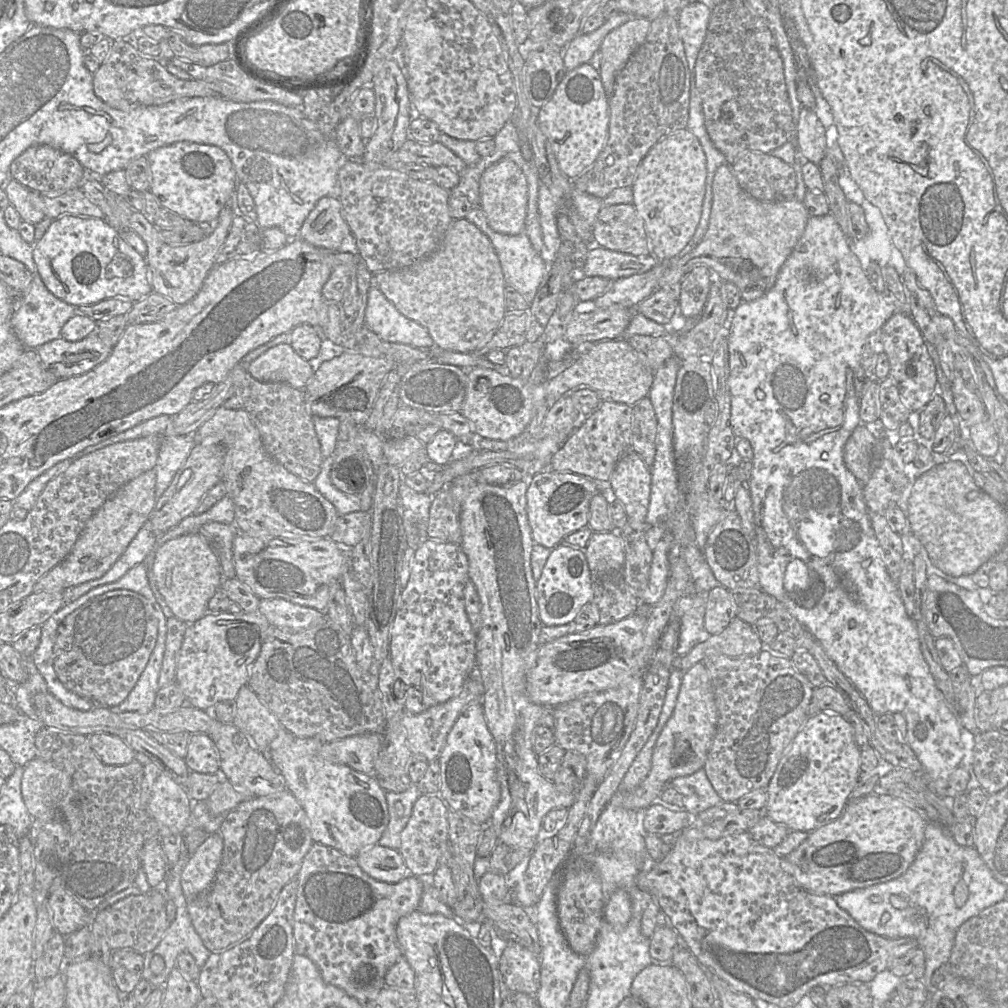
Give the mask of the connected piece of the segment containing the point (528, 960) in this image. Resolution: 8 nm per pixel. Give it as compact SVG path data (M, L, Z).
M508 941L498 954L499 971L506 992L534 995L540 988L541 959L517 941Z

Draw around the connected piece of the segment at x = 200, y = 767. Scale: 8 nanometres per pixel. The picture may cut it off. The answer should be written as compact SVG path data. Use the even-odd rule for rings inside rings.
M191 734L184 761L191 772L216 774L220 770L215 744L206 734Z

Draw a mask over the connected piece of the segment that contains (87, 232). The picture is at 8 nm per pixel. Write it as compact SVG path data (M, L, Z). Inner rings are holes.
M78 213L60 215L53 220L42 238L33 243L32 253L37 271L47 289L75 307L115 298L135 302L153 292L145 257L130 246L106 219Z

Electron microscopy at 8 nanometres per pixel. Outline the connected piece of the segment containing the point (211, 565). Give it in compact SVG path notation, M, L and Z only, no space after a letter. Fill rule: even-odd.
M200 533L182 535L161 545L156 550L152 571L155 585L173 616L188 624L208 611L208 601L224 580L217 554Z

